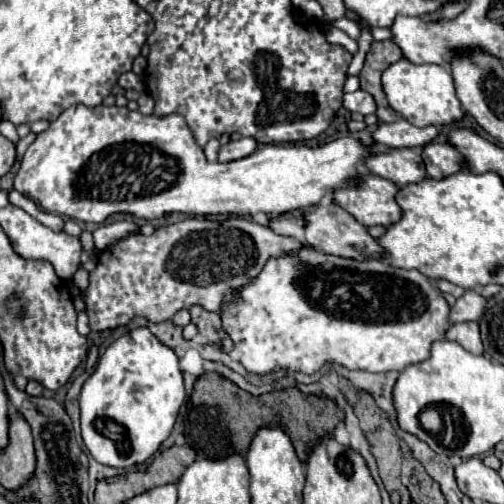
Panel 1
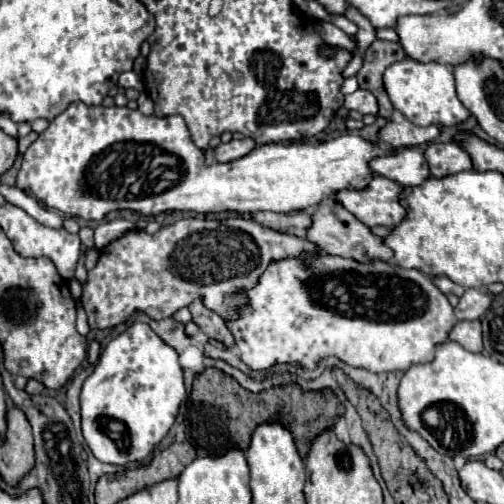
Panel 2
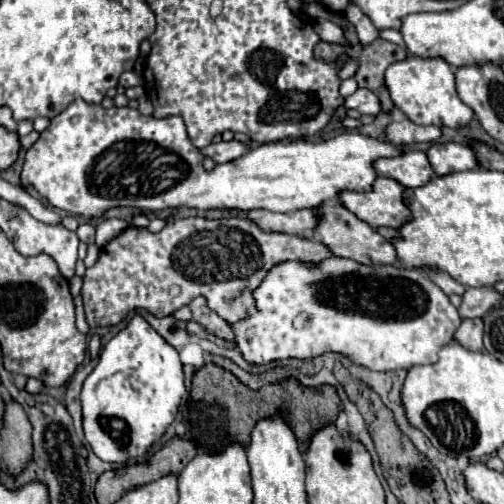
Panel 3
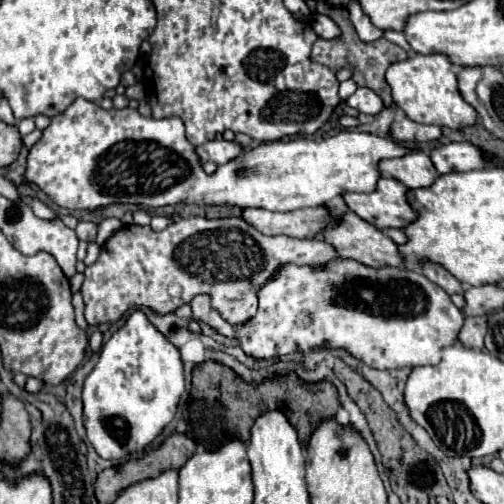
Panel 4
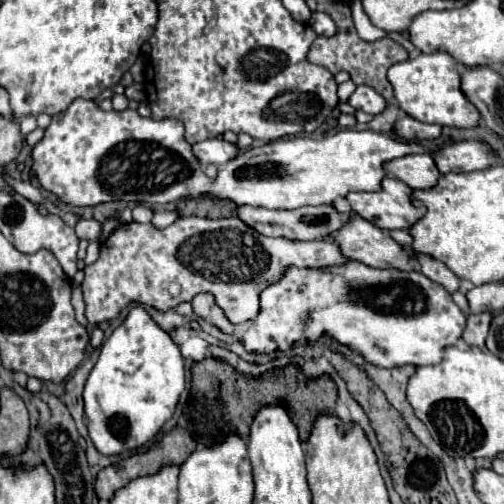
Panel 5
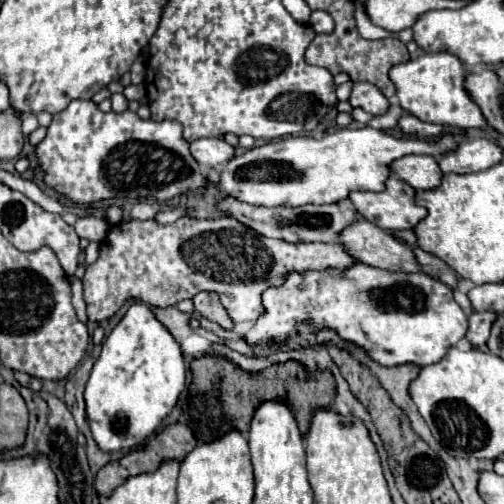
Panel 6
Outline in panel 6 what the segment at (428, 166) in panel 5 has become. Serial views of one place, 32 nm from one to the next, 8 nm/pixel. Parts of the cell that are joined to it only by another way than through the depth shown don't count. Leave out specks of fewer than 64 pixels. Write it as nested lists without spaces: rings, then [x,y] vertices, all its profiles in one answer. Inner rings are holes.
[[[402,156],[392,164],[392,172],[416,190],[438,188],[444,176],[432,156]]]

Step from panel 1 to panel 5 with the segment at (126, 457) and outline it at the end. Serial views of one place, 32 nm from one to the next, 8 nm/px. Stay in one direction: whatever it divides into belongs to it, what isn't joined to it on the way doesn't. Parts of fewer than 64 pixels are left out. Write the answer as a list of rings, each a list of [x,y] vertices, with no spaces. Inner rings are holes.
[[[142,304],[130,308],[124,322],[112,332],[112,336],[102,344],[100,358],[96,360],[84,388],[86,404],[86,424],[90,438],[100,454],[130,454],[144,446],[150,438],[158,434],[162,424],[172,418],[172,412],[178,404],[178,398],[184,390],[184,358],[176,342],[164,332]]]

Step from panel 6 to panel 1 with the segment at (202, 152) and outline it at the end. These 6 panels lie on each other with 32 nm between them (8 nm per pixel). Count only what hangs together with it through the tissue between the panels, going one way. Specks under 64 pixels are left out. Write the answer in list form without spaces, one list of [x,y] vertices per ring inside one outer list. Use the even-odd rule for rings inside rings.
[[[240,138],[240,140],[232,140],[226,146],[220,146],[218,150],[218,160],[220,162],[232,162],[238,158],[244,158],[248,154],[252,154],[256,150],[258,142],[254,138]]]

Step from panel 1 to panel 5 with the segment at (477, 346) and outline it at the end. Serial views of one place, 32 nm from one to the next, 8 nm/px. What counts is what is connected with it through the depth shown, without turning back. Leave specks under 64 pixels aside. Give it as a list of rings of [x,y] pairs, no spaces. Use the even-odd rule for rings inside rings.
[[[490,312],[470,314],[462,338],[464,338],[470,346],[478,346],[478,348],[482,348],[484,342],[486,342],[486,336],[488,336],[490,322],[492,322],[492,314],[490,314]]]

